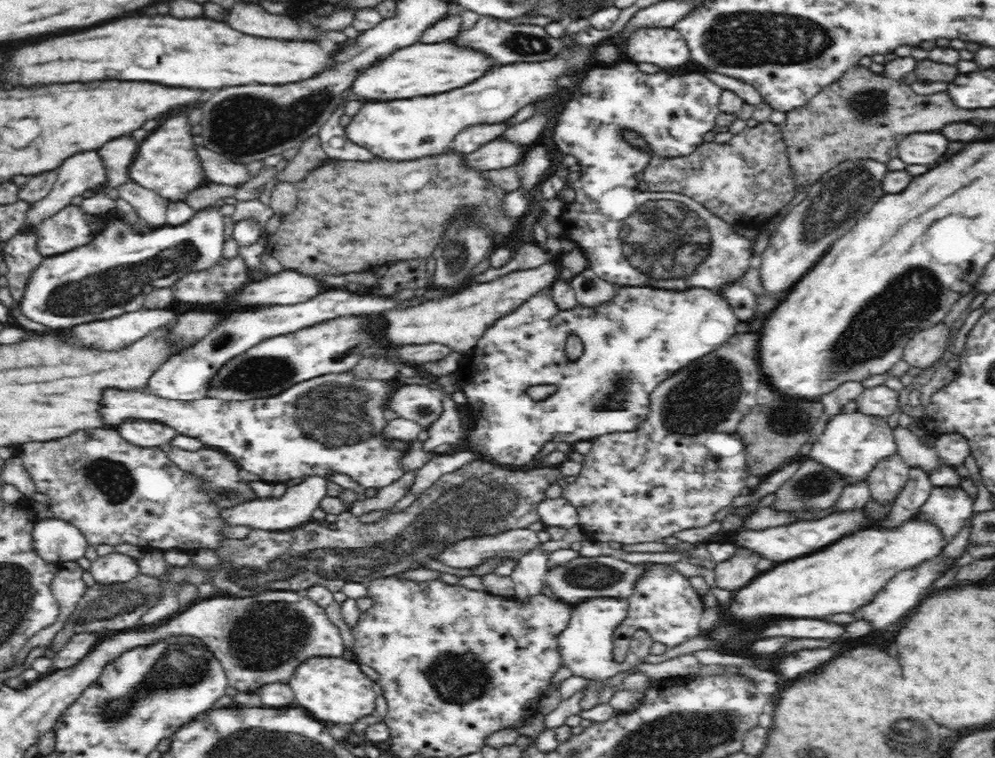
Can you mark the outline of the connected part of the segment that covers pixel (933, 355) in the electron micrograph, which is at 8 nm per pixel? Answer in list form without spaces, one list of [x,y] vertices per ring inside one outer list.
[[[944,323],[917,332],[905,343],[904,362],[912,368],[928,368],[945,352],[948,334],[948,327]]]

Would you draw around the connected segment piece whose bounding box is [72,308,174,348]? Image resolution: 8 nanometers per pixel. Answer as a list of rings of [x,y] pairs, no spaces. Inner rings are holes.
[[[142,309],[139,312],[126,314],[110,321],[93,322],[74,328],[72,334],[80,336],[90,344],[98,344],[104,348],[126,346],[150,330],[172,320],[174,314],[169,309]],[[166,310],[166,312],[164,312]]]

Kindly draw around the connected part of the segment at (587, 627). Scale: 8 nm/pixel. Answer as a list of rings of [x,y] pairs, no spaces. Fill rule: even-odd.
[[[606,597],[588,599],[570,606],[571,613],[566,628],[555,636],[563,667],[567,668],[572,675],[588,680],[604,680],[638,668],[642,664],[642,660],[646,660],[646,657],[650,656],[654,644],[653,638],[647,630],[638,629],[632,636],[628,657],[622,664],[618,664],[614,660],[616,648],[613,643],[613,632],[618,624],[627,617],[629,608],[629,599]]]

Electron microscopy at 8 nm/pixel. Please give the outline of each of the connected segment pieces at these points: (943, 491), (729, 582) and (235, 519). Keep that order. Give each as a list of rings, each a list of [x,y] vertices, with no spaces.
[[[933,487],[914,520],[936,528],[946,547],[966,529],[973,512],[973,500],[963,489]]]
[[[744,552],[742,558],[720,562],[714,568],[716,588],[726,590],[726,592],[738,592],[738,588],[744,588],[752,578],[758,576],[756,558],[761,558],[761,556],[754,556],[750,552]]]
[[[310,478],[306,484],[302,482],[287,488],[277,498],[272,496],[256,498],[225,508],[225,518],[234,526],[246,525],[264,531],[292,531],[313,522],[312,513],[318,508],[317,502],[324,496],[324,488],[326,482],[318,482],[316,478]]]

